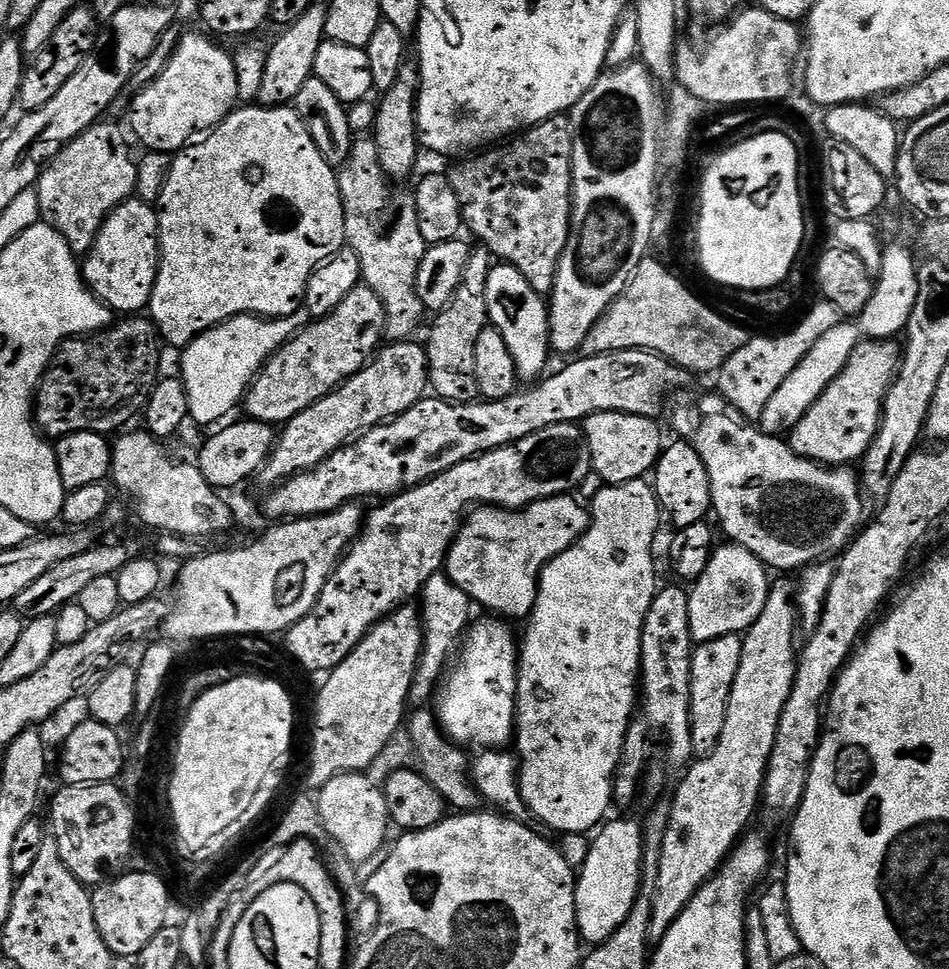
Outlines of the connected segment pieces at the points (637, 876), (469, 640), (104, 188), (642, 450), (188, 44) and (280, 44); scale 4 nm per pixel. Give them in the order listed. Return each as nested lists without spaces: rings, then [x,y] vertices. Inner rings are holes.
[[[614,820],[607,821],[600,829],[600,834],[595,838],[582,866],[579,869],[576,881],[575,910],[576,925],[581,939],[589,945],[595,946],[605,941],[606,938],[617,932],[618,926],[629,917],[637,900],[643,881],[643,827],[639,821]]]
[[[500,618],[488,619],[492,620],[476,620],[467,629],[459,649],[460,661],[452,673],[447,673],[438,692],[438,719],[444,735],[457,746],[473,744],[476,750],[503,749],[513,743],[516,731],[518,636],[512,633],[511,623]]]
[[[104,123],[93,124],[81,136],[66,144],[56,157],[48,161],[34,185],[38,194],[41,221],[51,224],[55,232],[62,234],[77,258],[83,258],[91,252],[108,215],[136,191],[137,161],[134,156],[132,160],[132,152],[128,149],[129,137],[126,132],[124,137],[124,132],[118,125]]]
[[[596,412],[587,416],[582,427],[590,446],[593,473],[601,476],[608,486],[645,479],[660,461],[662,451],[656,422],[646,416],[627,416],[625,412]]]
[[[184,32],[180,43],[176,45],[168,65],[158,74],[156,80],[143,85],[140,93],[132,100],[131,135],[141,140],[145,149],[153,152],[175,154],[188,147],[201,134],[207,134],[217,128],[237,107],[238,77],[235,74],[235,62],[230,52],[219,48],[211,35],[200,32]]]
[[[312,3],[293,24],[281,31],[284,33],[273,42],[272,48],[267,49],[262,88],[256,96],[263,107],[282,108],[291,105],[298,98],[298,90],[302,90],[302,86],[313,79],[314,57],[318,54],[318,46],[326,39],[324,31],[327,17],[327,3]]]

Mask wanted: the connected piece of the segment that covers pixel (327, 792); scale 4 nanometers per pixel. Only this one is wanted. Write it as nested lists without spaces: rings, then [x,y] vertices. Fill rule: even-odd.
[[[343,772],[318,789],[314,803],[318,818],[328,831],[328,840],[344,851],[348,860],[364,864],[384,844],[390,821],[386,810],[383,787],[375,785],[363,772]],[[320,796],[320,797],[319,797]]]

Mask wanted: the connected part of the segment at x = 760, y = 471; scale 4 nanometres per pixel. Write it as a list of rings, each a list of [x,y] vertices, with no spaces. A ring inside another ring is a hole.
[[[700,396],[678,405],[672,412],[672,428],[683,443],[698,450],[698,458],[702,458],[706,466],[712,491],[712,512],[720,519],[728,535],[725,537],[750,550],[769,569],[803,570],[810,564],[832,558],[832,555],[835,557],[861,531],[866,520],[865,497],[859,475],[851,467],[817,464],[815,460],[799,456],[791,443],[779,436],[768,436],[761,428],[753,426],[725,396]]]

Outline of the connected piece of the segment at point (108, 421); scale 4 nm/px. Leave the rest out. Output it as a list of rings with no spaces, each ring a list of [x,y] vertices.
[[[132,314],[99,332],[65,340],[36,390],[37,429],[45,437],[59,438],[75,432],[112,434],[128,426],[123,424],[141,415],[148,395],[161,379],[159,347],[156,325],[144,314]]]

